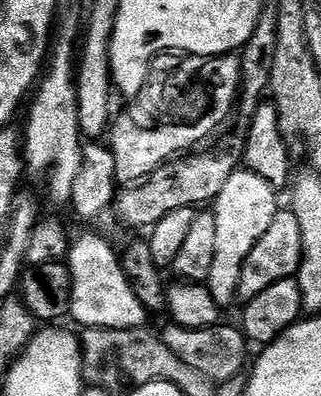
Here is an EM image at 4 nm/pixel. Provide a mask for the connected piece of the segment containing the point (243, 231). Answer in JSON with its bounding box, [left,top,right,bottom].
[205,168,280,308]

